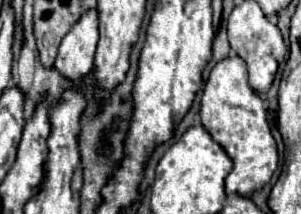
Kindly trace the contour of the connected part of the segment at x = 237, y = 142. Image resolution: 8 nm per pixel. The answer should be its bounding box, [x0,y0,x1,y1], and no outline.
[200,54,278,196]

